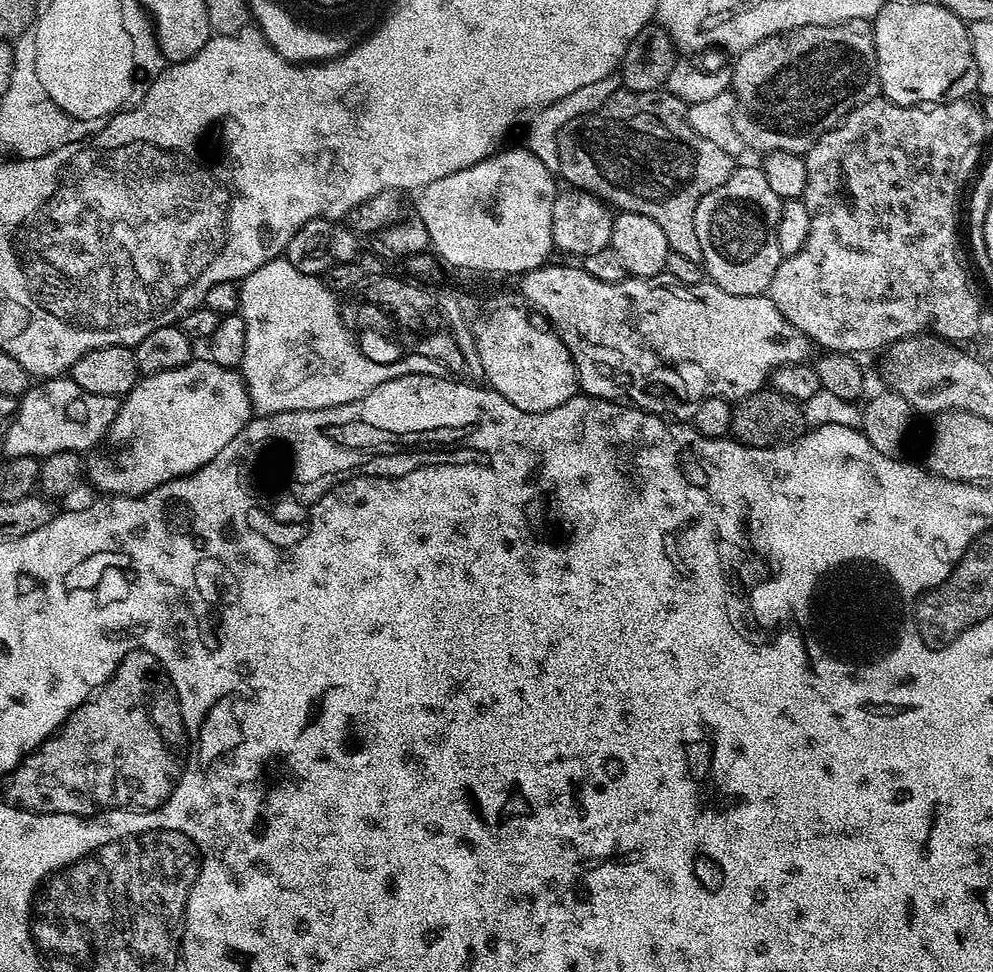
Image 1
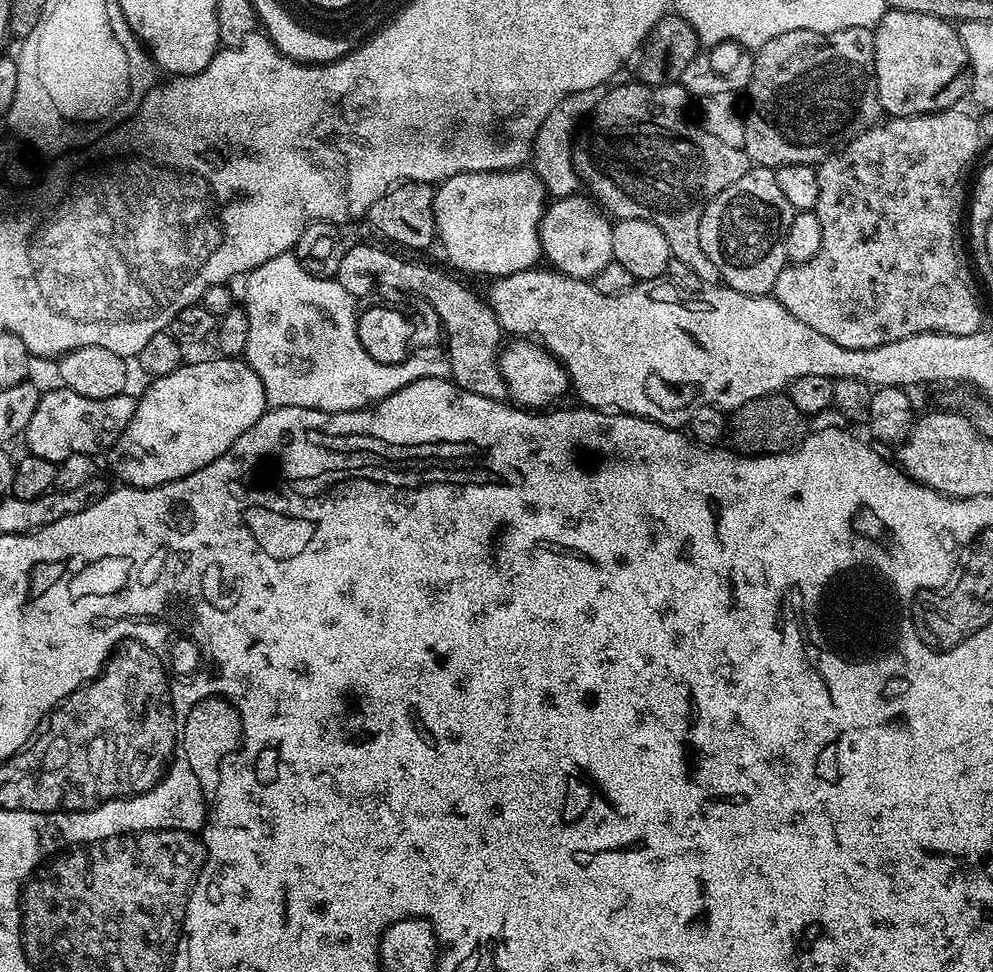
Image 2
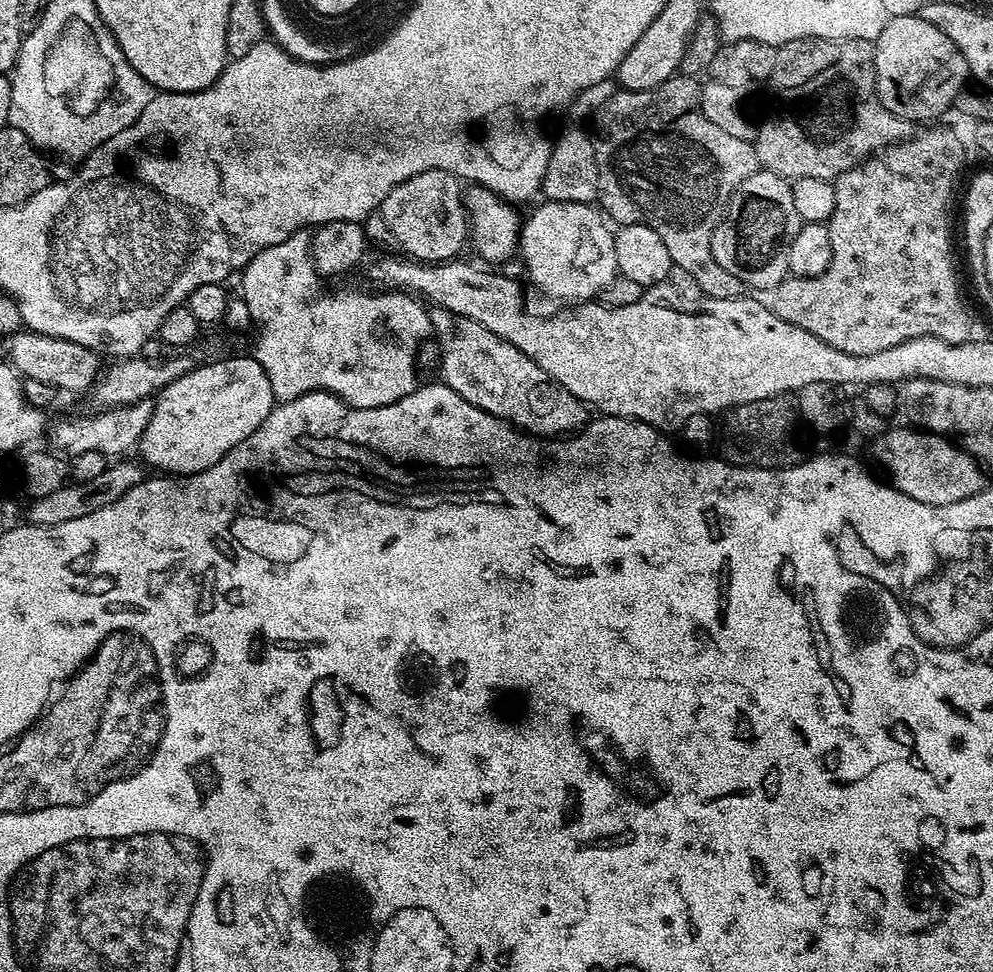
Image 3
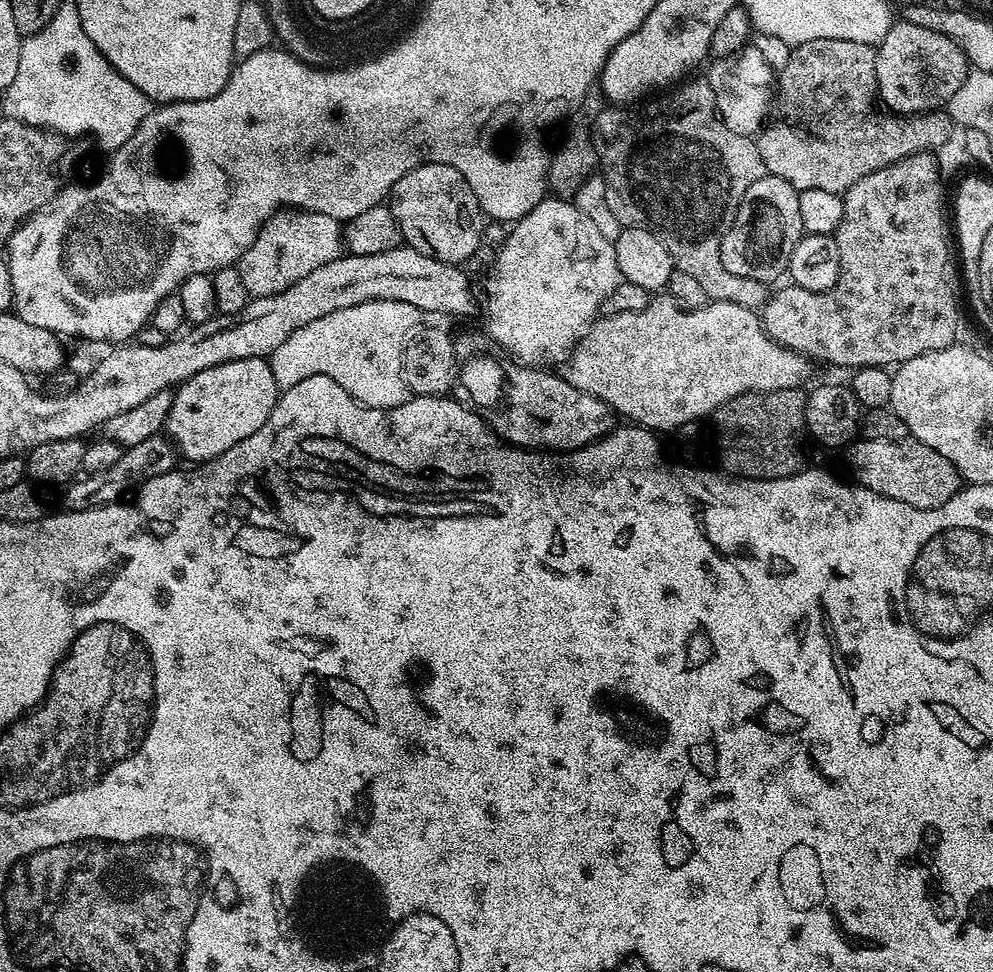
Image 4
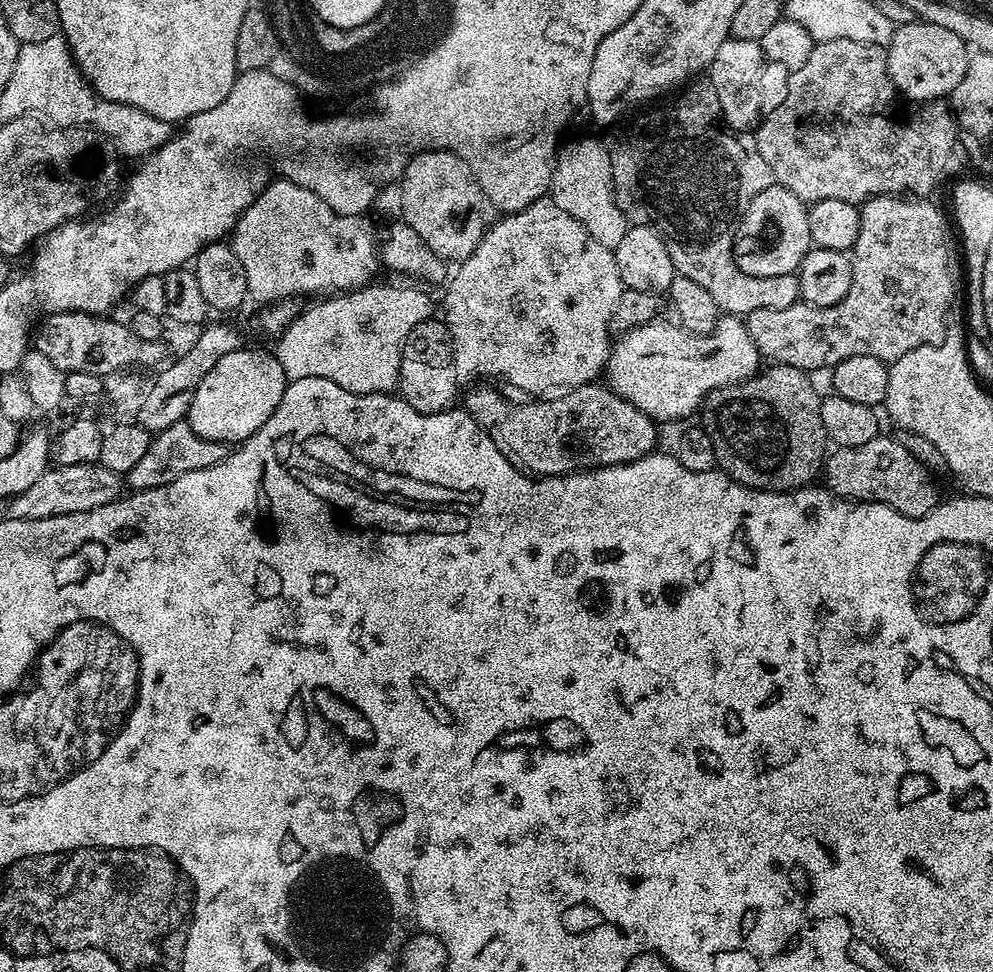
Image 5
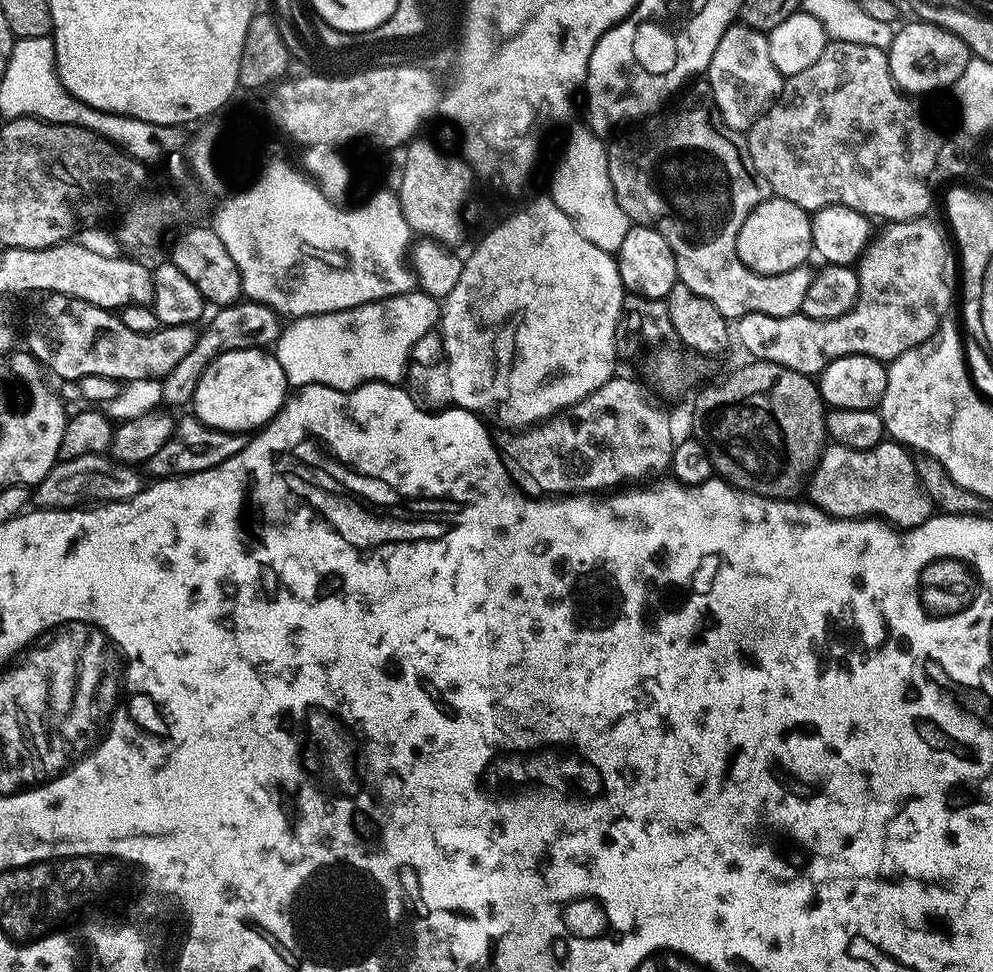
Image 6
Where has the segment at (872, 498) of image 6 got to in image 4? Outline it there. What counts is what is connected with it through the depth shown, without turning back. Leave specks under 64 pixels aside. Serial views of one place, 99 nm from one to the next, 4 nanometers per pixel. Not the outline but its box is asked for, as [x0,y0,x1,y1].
[847,438,962,508]

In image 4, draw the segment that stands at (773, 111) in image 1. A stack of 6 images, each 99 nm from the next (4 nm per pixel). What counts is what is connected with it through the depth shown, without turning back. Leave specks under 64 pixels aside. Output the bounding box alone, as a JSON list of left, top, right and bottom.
[755,38,949,194]

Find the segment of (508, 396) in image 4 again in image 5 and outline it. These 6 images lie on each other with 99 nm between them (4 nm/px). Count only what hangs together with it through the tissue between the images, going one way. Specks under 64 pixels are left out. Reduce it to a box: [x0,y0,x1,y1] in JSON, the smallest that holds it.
[462,382,657,478]

